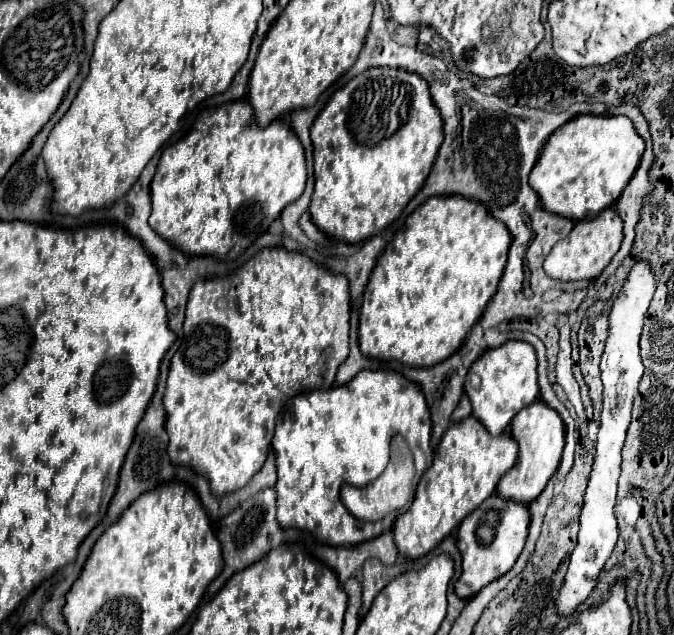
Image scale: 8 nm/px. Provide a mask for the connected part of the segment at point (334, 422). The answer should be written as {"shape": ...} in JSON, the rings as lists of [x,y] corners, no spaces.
{"shape":[[[361,370],[351,382],[347,382],[347,384],[343,384],[343,386],[331,386],[329,390],[303,392],[303,394],[293,396],[291,400],[287,400],[285,408],[281,410],[281,414],[279,414],[279,418],[277,418],[275,436],[273,436],[273,442],[271,442],[271,444],[273,444],[273,450],[275,450],[275,456],[277,456],[277,484],[275,484],[275,490],[277,490],[277,520],[279,520],[281,528],[301,528],[301,530],[309,530],[309,532],[313,532],[319,540],[323,540],[323,542],[327,542],[327,544],[331,544],[331,546],[355,546],[355,544],[361,544],[361,542],[371,540],[371,538],[377,538],[379,534],[391,530],[391,526],[393,526],[393,522],[395,522],[395,518],[397,518],[399,512],[393,512],[393,514],[385,516],[383,520],[379,520],[379,522],[375,522],[375,524],[371,524],[371,522],[359,522],[359,520],[353,518],[353,516],[347,512],[347,508],[341,504],[341,500],[339,500],[339,488],[341,488],[341,484],[344,483],[352,484],[357,487],[366,486],[382,474],[390,458],[390,441],[393,434],[401,434],[407,441],[407,446],[413,450],[414,466],[418,482],[425,468],[429,468],[429,464],[431,464],[431,450],[433,450],[433,448],[431,448],[431,442],[429,442],[429,438],[431,438],[431,414],[429,414],[429,407],[425,396],[423,396],[423,392],[421,392],[421,388],[419,388],[419,384],[407,380],[407,378],[405,378],[403,374],[399,374],[399,372],[391,372],[391,370],[375,370],[375,372],[371,372],[371,370]]]}

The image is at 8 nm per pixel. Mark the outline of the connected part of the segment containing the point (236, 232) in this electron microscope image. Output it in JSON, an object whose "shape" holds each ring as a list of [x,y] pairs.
{"shape":[[[247,100],[227,102],[203,110],[195,120],[193,130],[163,152],[151,184],[153,212],[149,224],[161,238],[169,240],[169,244],[185,254],[213,254],[221,260],[229,260],[243,252],[253,240],[257,240],[257,236],[267,232],[281,210],[301,196],[305,180],[305,152],[289,124],[273,120],[269,126],[261,128]]]}

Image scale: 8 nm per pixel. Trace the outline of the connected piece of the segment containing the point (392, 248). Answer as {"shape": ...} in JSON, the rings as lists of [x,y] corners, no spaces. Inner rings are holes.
{"shape":[[[433,196],[429,200],[425,200],[407,220],[405,226],[395,234],[395,238],[385,246],[385,250],[381,252],[381,256],[377,258],[377,266],[373,268],[371,280],[365,288],[363,294],[363,306],[361,306],[361,322],[359,322],[359,344],[361,344],[361,352],[365,352],[365,356],[371,358],[379,358],[379,360],[397,360],[405,366],[413,366],[413,368],[423,368],[423,366],[435,366],[443,360],[447,360],[467,338],[471,326],[481,318],[487,302],[491,300],[491,296],[497,290],[497,284],[503,276],[505,264],[507,264],[507,252],[511,246],[511,234],[507,230],[507,226],[493,218],[489,214],[489,210],[477,202],[477,200],[469,200],[463,196]]]}

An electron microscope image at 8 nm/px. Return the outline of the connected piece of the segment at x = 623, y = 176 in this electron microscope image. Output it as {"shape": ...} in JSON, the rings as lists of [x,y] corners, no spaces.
{"shape":[[[581,114],[557,128],[557,132],[553,132],[553,136],[547,140],[535,168],[531,170],[529,184],[539,194],[541,204],[547,212],[559,214],[569,220],[591,220],[593,216],[599,216],[601,210],[613,206],[619,200],[621,192],[625,190],[641,162],[643,150],[645,142],[641,140],[637,130],[633,128],[633,122],[627,116]]]}

